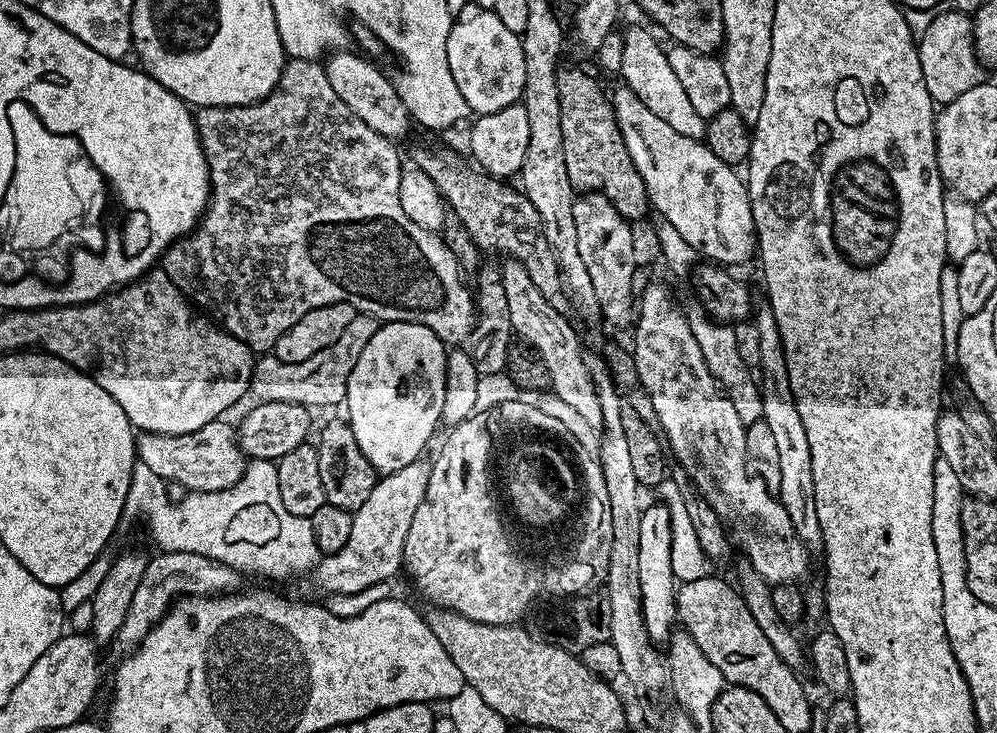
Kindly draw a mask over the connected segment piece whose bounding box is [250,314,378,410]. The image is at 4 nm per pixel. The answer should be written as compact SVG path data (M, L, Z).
M357 314L354 322L346 326L346 330L326 350L318 350L314 358L306 358L306 362L291 364L282 362L274 354L264 354L255 361L252 370L251 395L260 402L290 402L305 404L310 410L316 408L332 408L335 404L343 405L348 398L350 374L354 374L354 366L358 366L358 358L362 358L362 350L366 350L366 342L374 338L378 327L375 316Z

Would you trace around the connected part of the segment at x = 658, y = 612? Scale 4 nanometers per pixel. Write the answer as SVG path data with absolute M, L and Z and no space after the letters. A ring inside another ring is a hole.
M652 504L641 514L638 557L639 585L641 587L641 614L645 629L653 642L667 641L674 631L676 590L678 581L671 569L671 518L668 504Z

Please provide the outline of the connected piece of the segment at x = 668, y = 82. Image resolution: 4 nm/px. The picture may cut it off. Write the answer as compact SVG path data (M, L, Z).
M625 27L623 33L624 49L619 71L619 75L624 76L623 83L630 90L634 90L634 94L638 94L638 98L642 98L645 106L653 114L658 114L662 122L674 126L678 134L686 134L695 140L704 140L706 121L698 114L698 110L694 110L690 98L686 98L686 90L682 90L682 82L678 82L674 70L670 70L667 51L663 47L660 49L659 42L644 28Z

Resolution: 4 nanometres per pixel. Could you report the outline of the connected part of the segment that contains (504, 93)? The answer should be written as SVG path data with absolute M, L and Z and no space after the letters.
M472 10L461 15L453 23L450 34L446 38L446 58L450 62L450 74L454 74L454 82L458 82L458 90L462 98L466 98L469 109L473 113L485 116L494 114L494 110L506 110L506 106L521 103L526 86L526 58L522 54L520 36L506 30L506 26L498 19L496 12Z

